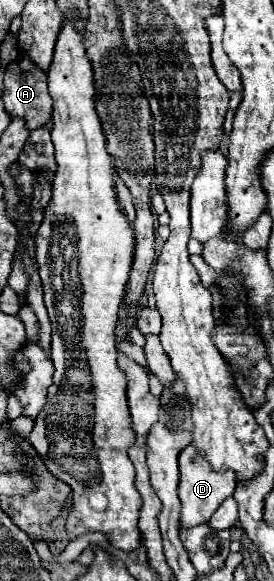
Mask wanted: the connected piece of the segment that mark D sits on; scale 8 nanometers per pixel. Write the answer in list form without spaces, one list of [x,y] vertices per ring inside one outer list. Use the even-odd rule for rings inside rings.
[[[187,445],[181,453],[179,453],[179,471],[181,471],[181,479],[179,479],[179,499],[181,499],[181,527],[191,527],[191,525],[199,525],[211,519],[213,511],[219,507],[219,503],[223,499],[227,499],[233,489],[235,489],[235,471],[215,471],[211,467],[211,463],[207,463],[205,457],[201,457],[201,453],[195,449],[195,445]]]

